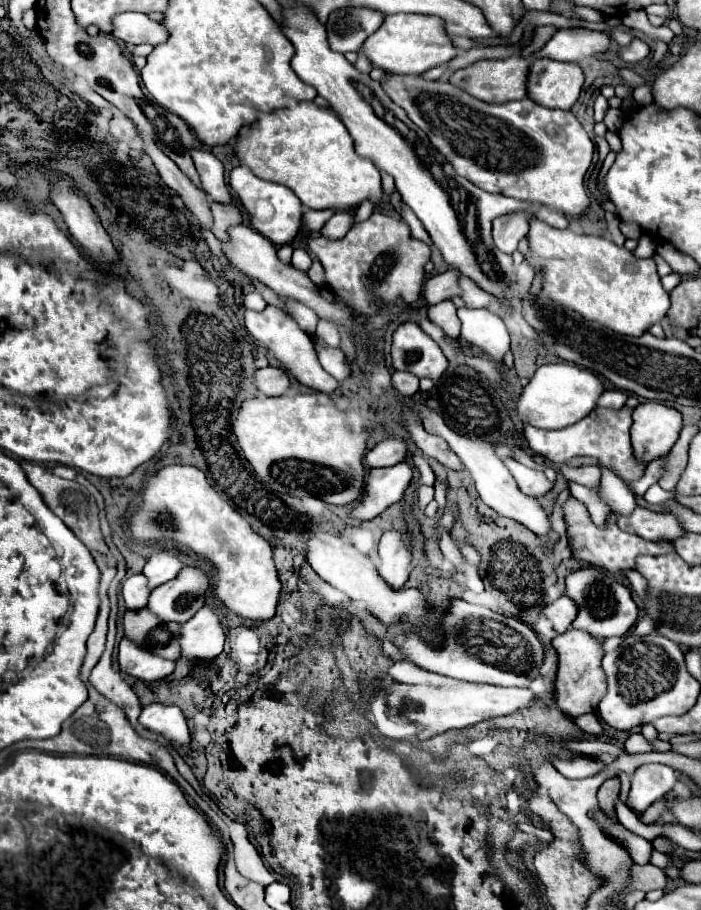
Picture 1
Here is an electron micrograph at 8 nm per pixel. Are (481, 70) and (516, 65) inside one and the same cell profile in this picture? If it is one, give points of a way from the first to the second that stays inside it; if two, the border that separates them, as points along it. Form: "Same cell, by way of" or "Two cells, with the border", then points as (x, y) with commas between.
Same cell, by way of (498, 72)

